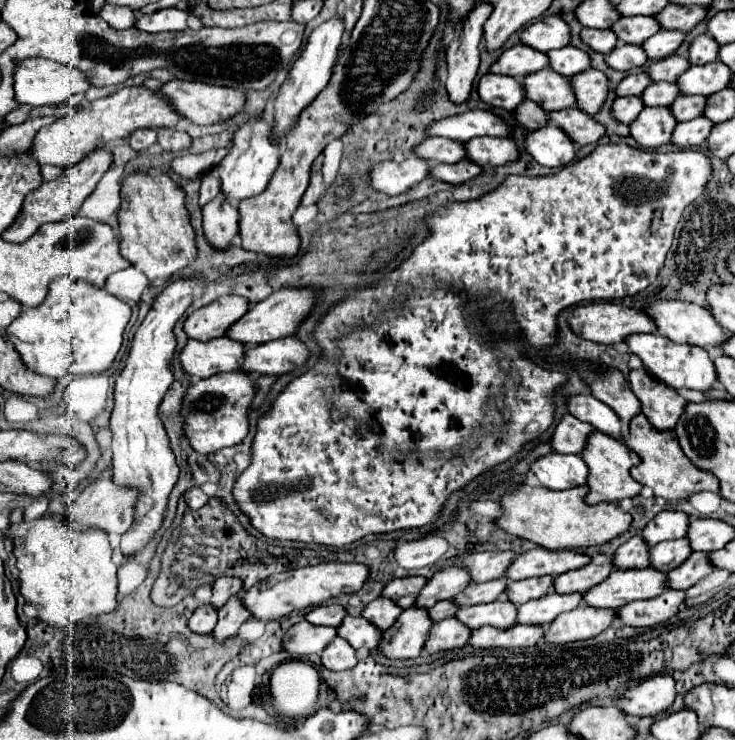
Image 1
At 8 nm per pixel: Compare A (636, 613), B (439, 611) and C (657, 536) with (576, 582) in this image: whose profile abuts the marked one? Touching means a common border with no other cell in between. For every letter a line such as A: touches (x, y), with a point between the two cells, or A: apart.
A: apart
B: apart
C: apart

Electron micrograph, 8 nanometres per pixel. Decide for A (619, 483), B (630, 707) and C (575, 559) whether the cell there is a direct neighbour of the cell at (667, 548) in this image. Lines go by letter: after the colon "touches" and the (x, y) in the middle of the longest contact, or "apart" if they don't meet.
A: apart
B: apart
C: apart

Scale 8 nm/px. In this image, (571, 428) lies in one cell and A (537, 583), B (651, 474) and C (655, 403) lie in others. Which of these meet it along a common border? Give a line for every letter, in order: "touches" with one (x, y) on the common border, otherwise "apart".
A: apart
B: apart
C: apart

